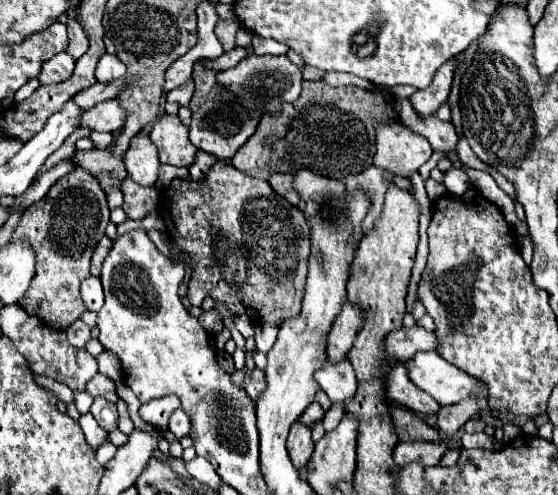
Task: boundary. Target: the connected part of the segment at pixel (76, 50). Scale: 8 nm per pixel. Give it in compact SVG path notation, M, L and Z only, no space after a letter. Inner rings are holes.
M69 19L69 21L67 21L67 33L69 33L69 45L67 45L65 53L69 53L71 57L79 59L79 57L89 49L87 35L85 35L83 27L81 27L75 19Z

